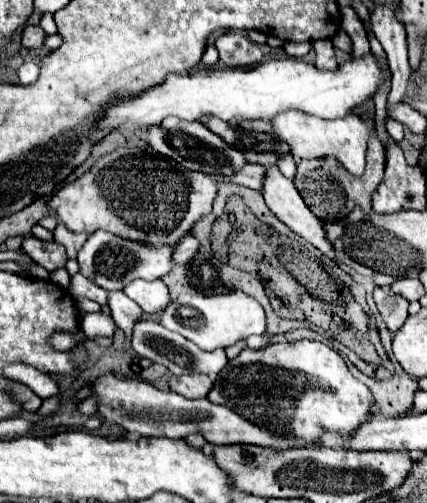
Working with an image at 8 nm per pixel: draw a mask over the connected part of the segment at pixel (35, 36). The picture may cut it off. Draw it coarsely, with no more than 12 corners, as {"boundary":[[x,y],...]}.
{"boundary":[[39,25],[23,31],[23,47],[37,49],[45,41],[45,31]]}

